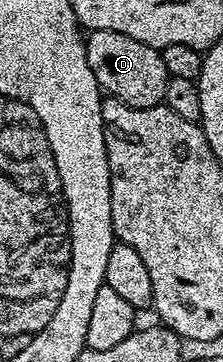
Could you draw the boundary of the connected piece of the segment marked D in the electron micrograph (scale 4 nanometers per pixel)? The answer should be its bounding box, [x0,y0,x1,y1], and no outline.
[85,30,166,108]

